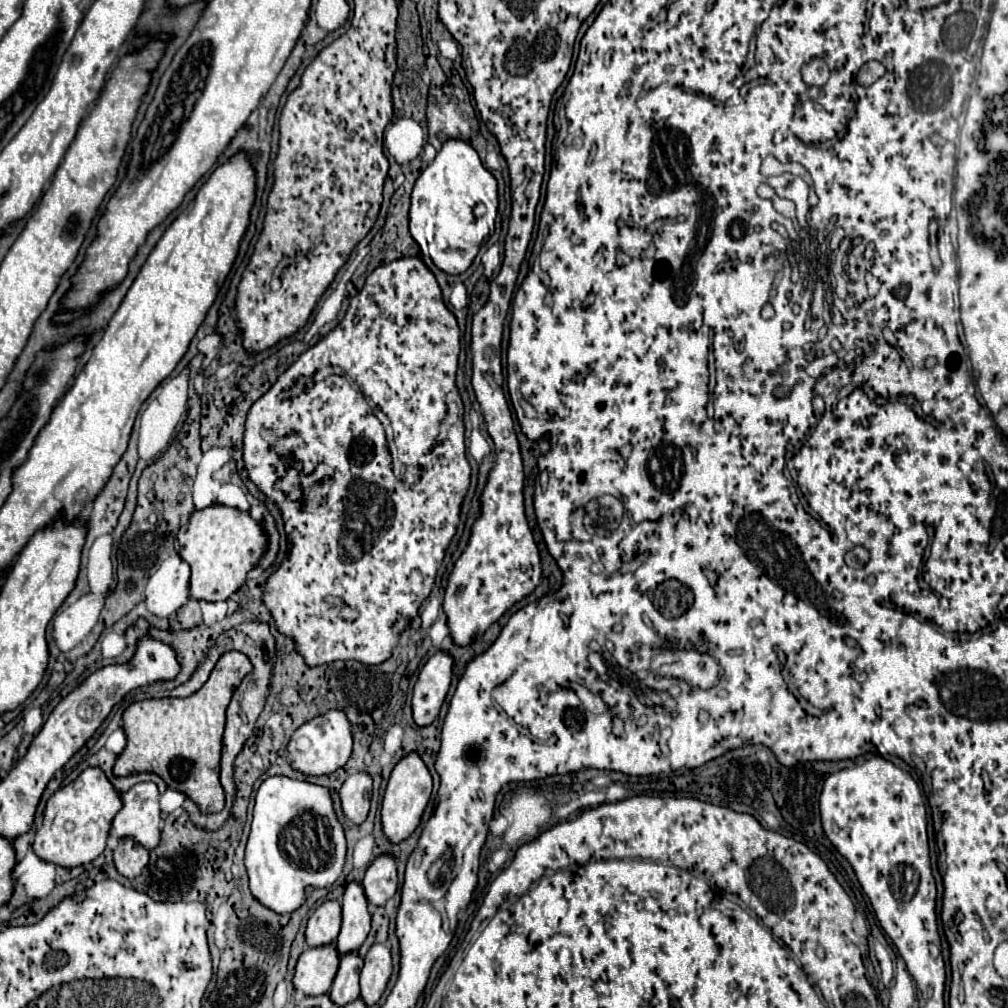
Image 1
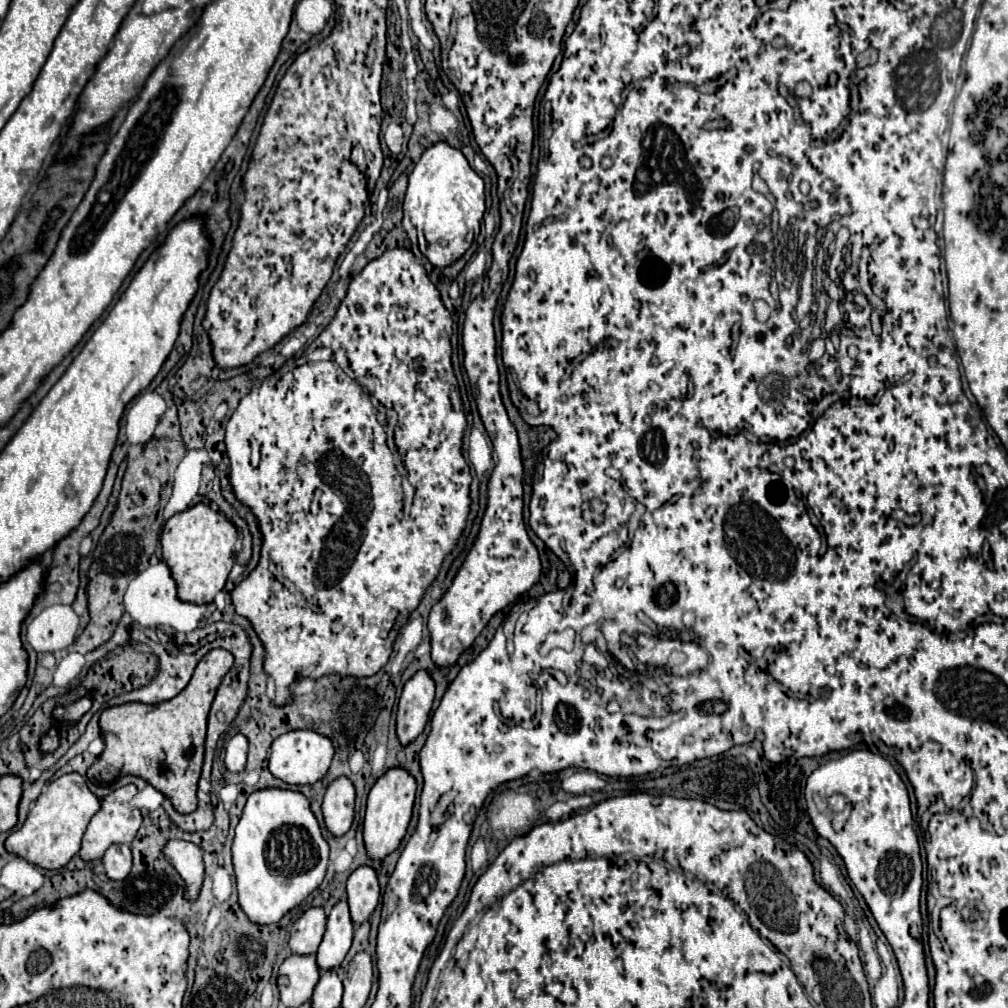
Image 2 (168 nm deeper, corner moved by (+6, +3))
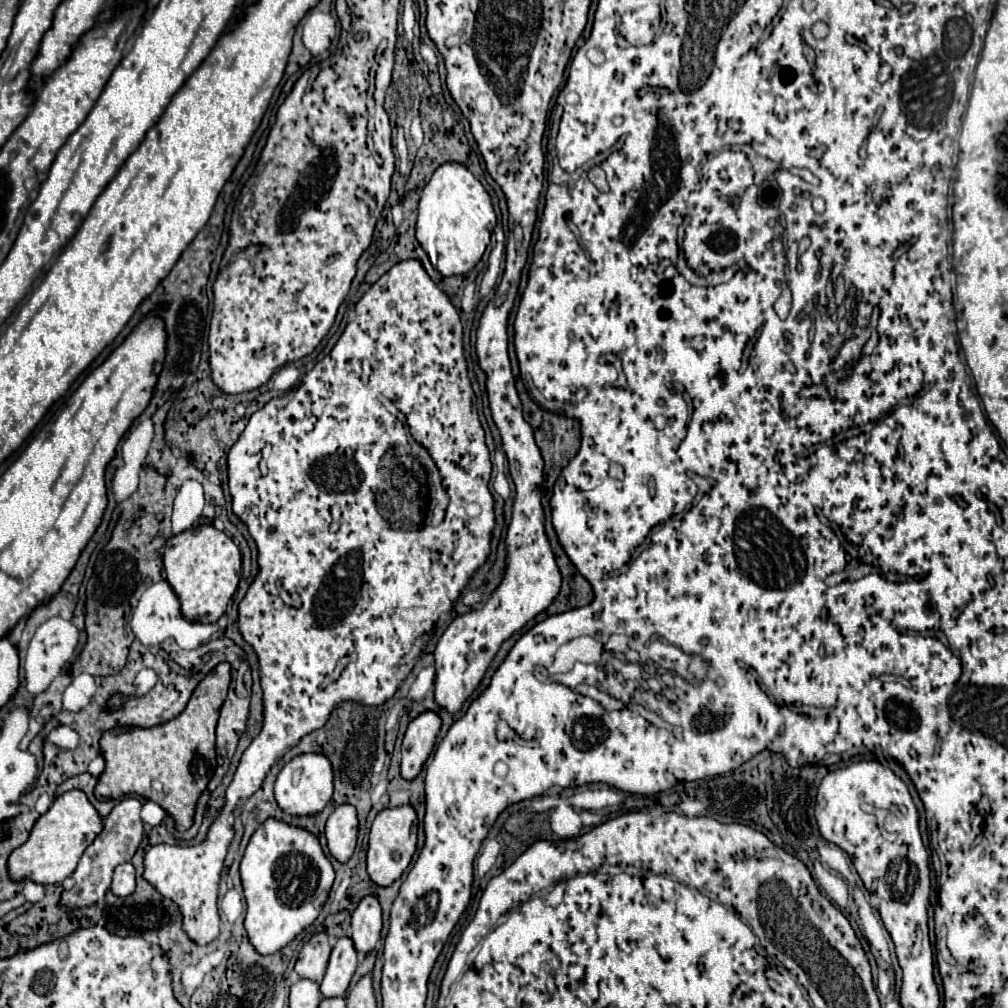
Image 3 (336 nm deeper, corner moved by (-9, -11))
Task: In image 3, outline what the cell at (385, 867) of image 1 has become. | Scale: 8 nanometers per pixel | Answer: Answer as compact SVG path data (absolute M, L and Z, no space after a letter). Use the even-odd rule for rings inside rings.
M367 896L359 902L351 916L351 940L359 954L369 954L375 950L381 938L381 906L377 898Z

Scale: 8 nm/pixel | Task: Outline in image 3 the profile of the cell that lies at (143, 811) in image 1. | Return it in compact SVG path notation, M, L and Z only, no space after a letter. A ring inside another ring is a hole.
M125 798L111 810L101 834L97 834L93 844L87 846L87 850L83 852L83 856L75 868L75 874L71 874L73 886L69 890L61 892L59 906L65 906L69 910L85 908L85 906L91 906L105 896L107 888L111 886L111 876L113 876L115 866L129 862L133 858L135 850L141 846L143 822L141 822L139 812L141 812L141 802L135 798Z

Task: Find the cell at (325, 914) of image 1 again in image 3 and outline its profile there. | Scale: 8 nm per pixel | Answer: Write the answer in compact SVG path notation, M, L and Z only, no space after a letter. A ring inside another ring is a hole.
M325 932L315 934L301 948L301 954L297 956L297 962L295 962L295 972L299 974L299 978L321 982L329 962L329 954L331 954L331 946L329 946L327 934Z

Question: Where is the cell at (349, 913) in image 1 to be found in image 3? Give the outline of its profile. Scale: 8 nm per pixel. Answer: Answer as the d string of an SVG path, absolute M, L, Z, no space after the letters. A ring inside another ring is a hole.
M339 938L331 950L329 966L325 972L325 978L321 982L321 994L325 998L345 996L347 986L351 982L351 976L357 968L357 952L353 948L351 938Z

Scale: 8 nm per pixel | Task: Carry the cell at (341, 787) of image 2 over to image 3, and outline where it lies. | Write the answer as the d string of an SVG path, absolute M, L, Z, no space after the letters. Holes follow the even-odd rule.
M341 804L333 810L325 824L325 838L329 854L345 864L357 844L357 812L353 806Z

